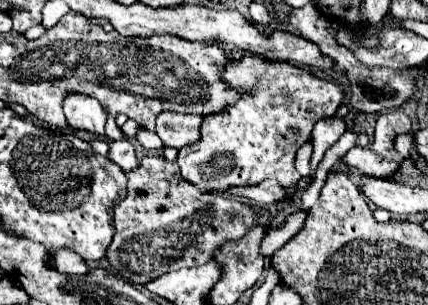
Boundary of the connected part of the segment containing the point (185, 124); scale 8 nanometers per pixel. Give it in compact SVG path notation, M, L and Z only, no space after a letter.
M160 113L156 121L156 133L164 141L164 147L180 149L184 145L196 143L200 139L200 115L182 115L182 113Z

